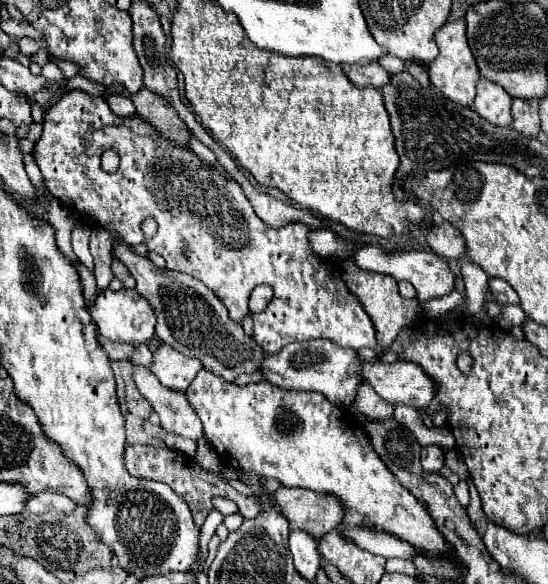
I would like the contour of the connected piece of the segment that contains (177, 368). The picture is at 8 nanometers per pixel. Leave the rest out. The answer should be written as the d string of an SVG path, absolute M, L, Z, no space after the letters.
M156 342L156 352L152 354L150 364L152 374L170 390L186 392L190 382L196 378L196 374L202 370L200 360L188 358L180 352L176 352L172 346L164 342Z

